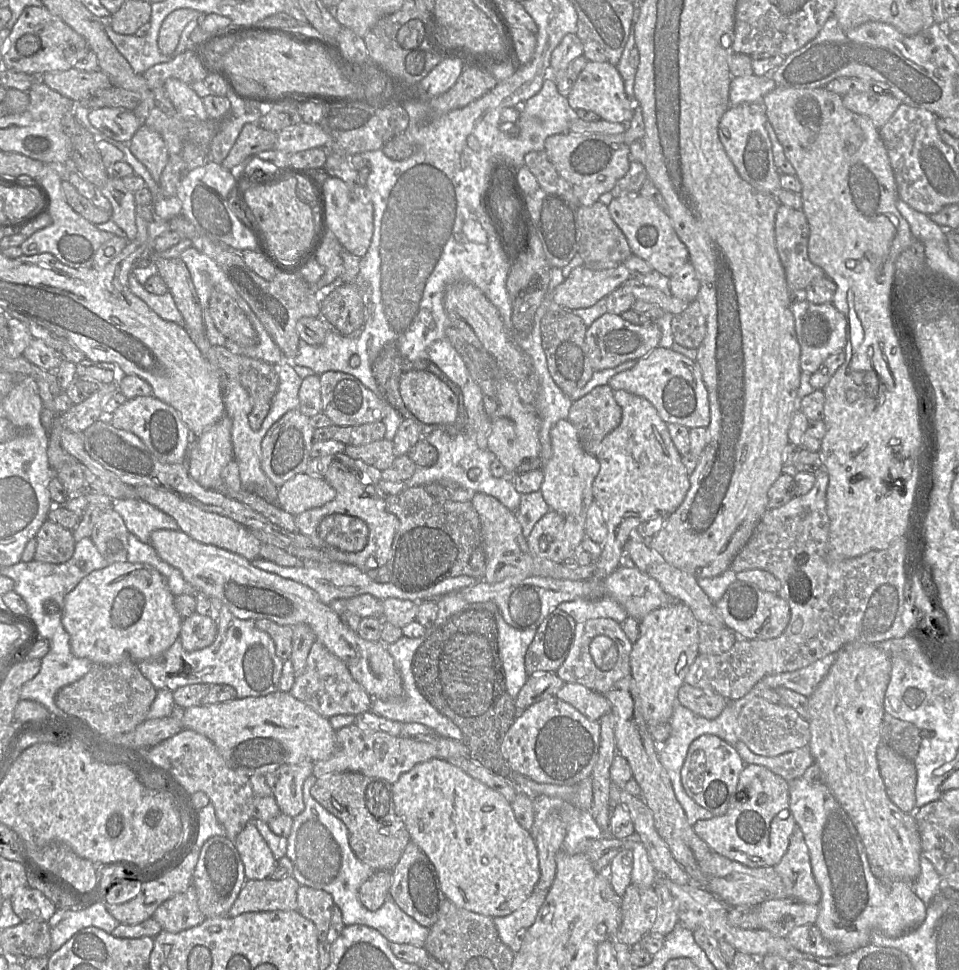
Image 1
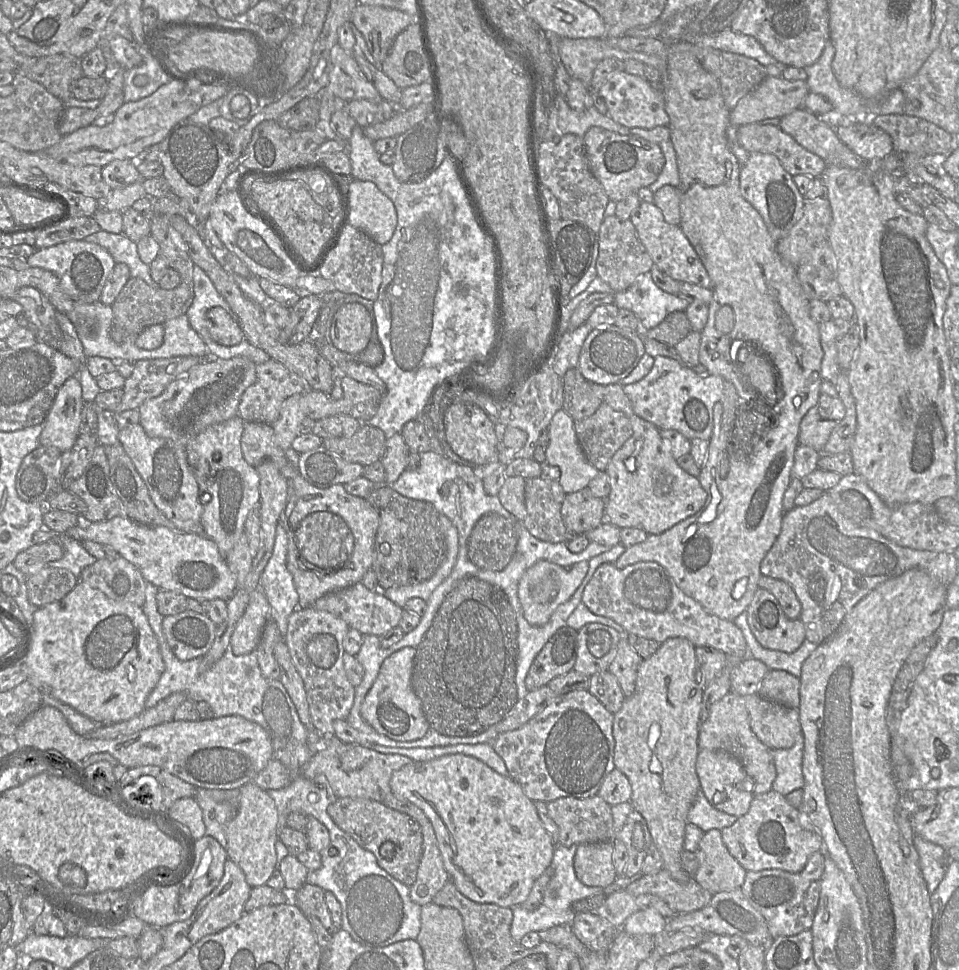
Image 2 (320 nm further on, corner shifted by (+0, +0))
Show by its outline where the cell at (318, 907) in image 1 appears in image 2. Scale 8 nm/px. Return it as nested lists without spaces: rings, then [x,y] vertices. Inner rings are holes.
[[[305,883],[299,890],[294,893],[290,893],[290,895],[292,901],[304,913],[305,916],[317,917],[328,932],[335,933],[335,931],[340,928],[335,928],[332,922],[330,911],[325,902],[324,893],[325,891],[321,887],[310,883]]]

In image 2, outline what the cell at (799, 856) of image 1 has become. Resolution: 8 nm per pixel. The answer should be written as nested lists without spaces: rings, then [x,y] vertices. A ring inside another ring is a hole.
[[[814,852],[802,871],[790,873],[779,869],[747,871],[741,891],[750,904],[764,917],[772,937],[794,936],[810,930],[820,898],[825,852]]]

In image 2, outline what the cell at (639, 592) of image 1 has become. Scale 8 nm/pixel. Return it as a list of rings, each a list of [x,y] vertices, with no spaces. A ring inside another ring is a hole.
[[[638,562],[619,569],[613,563],[600,565],[586,585],[582,600],[592,613],[607,617],[618,623],[625,630],[625,634],[655,640],[662,644],[670,638],[685,638],[695,647],[710,647],[724,652],[729,658],[750,657],[750,648],[741,629],[732,621],[721,619],[709,613],[699,602],[686,595],[675,583],[672,576],[656,562]]]

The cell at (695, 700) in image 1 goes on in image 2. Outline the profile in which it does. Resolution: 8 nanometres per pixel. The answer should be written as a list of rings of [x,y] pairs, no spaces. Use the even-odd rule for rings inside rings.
[[[755,658],[740,662],[731,673],[731,692],[741,696],[759,693],[760,685],[771,670]]]

